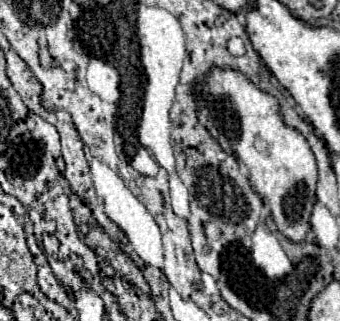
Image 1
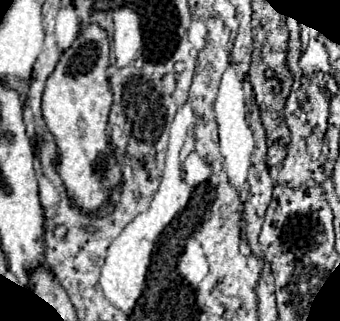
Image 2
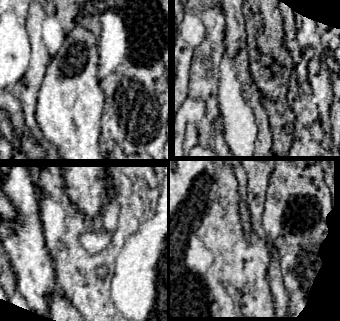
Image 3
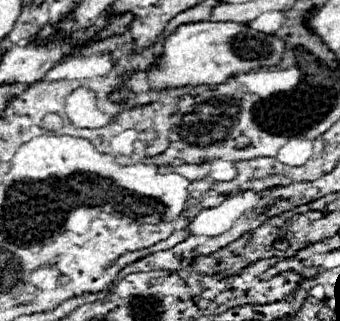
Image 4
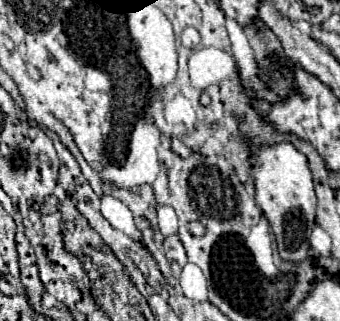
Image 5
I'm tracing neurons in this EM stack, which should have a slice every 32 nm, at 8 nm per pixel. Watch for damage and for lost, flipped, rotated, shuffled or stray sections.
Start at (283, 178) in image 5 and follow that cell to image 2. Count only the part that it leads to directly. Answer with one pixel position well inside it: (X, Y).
(76, 99)

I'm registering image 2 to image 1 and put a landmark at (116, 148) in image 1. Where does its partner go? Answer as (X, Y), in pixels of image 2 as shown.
(212, 197)

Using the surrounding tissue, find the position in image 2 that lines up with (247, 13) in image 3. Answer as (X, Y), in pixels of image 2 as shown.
(257, 26)

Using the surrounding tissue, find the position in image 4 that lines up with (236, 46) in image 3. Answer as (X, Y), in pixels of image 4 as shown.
(291, 195)

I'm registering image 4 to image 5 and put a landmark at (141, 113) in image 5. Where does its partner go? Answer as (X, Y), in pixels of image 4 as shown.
(119, 182)

